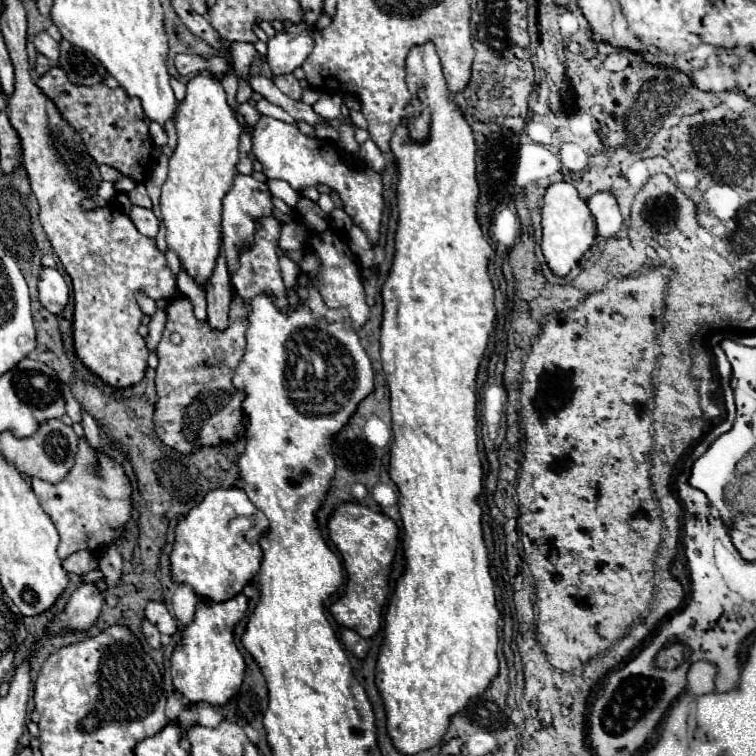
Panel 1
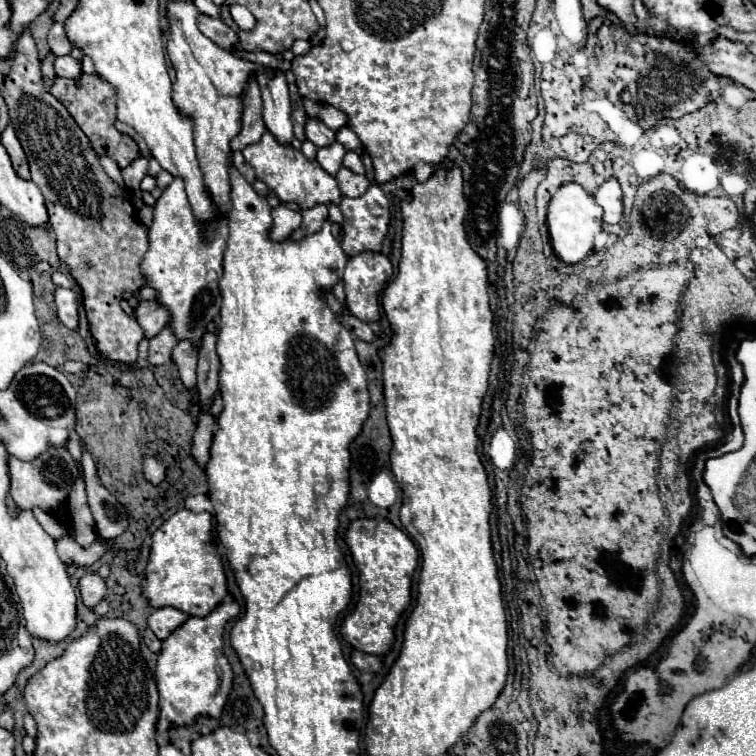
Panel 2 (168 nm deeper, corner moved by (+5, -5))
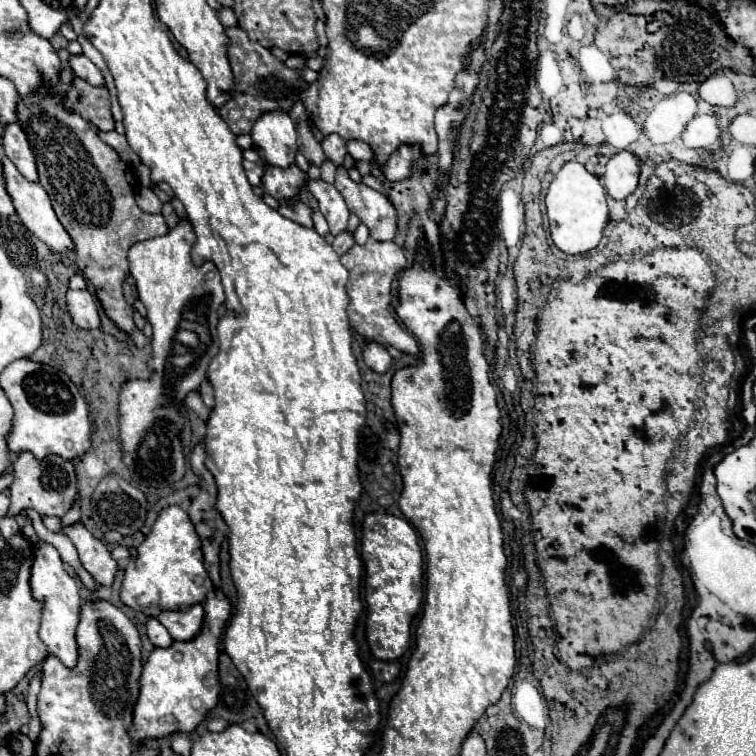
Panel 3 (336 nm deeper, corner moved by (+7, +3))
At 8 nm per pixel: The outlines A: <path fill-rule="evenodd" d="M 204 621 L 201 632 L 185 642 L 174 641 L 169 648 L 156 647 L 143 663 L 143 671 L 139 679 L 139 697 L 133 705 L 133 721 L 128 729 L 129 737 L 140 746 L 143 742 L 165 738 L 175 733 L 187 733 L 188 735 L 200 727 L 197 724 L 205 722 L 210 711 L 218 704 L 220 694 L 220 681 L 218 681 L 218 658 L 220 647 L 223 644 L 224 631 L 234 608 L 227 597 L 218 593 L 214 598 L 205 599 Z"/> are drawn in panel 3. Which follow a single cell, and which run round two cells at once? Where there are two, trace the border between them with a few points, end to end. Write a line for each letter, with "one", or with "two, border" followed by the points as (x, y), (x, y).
A: one

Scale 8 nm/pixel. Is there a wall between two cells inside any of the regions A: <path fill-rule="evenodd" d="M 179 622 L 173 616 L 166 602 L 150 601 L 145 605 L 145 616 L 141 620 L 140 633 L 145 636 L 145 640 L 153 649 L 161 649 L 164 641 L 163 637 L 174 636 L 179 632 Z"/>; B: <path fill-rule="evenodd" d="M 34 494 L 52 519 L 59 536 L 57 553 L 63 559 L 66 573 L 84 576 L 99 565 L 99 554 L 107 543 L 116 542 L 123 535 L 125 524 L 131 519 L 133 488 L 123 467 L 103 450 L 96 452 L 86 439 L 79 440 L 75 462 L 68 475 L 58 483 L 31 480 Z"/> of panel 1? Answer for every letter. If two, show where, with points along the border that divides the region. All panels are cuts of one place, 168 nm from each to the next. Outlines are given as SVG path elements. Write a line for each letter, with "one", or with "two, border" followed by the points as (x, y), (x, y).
A: two, border (144, 618), (147, 618), (156, 627), (162, 637)
B: two, border (97, 555), (87, 549), (81, 549), (72, 552), (63, 560)

